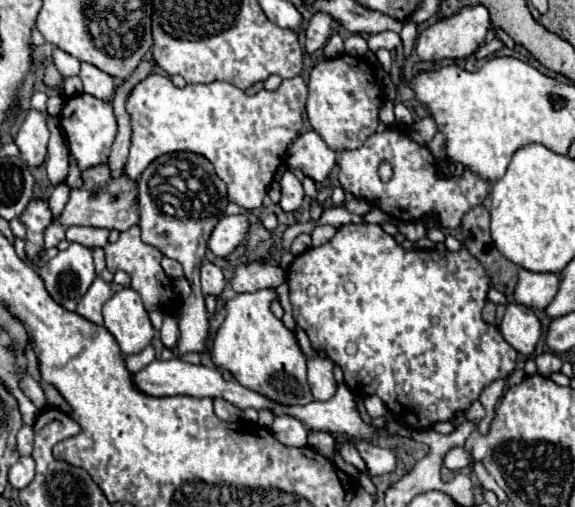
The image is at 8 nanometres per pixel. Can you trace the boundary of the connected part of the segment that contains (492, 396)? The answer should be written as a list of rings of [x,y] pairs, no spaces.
[[[498,379],[482,391],[479,400],[486,409],[486,416],[479,422],[478,426],[491,426],[495,415],[496,404],[503,396],[504,388],[505,381]]]

